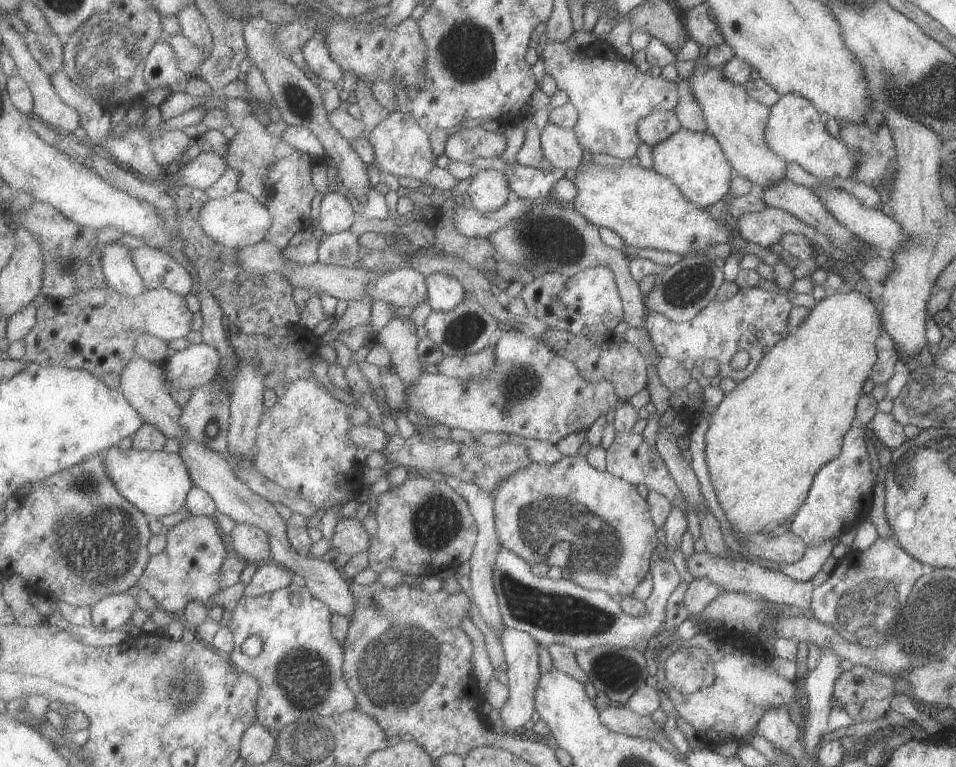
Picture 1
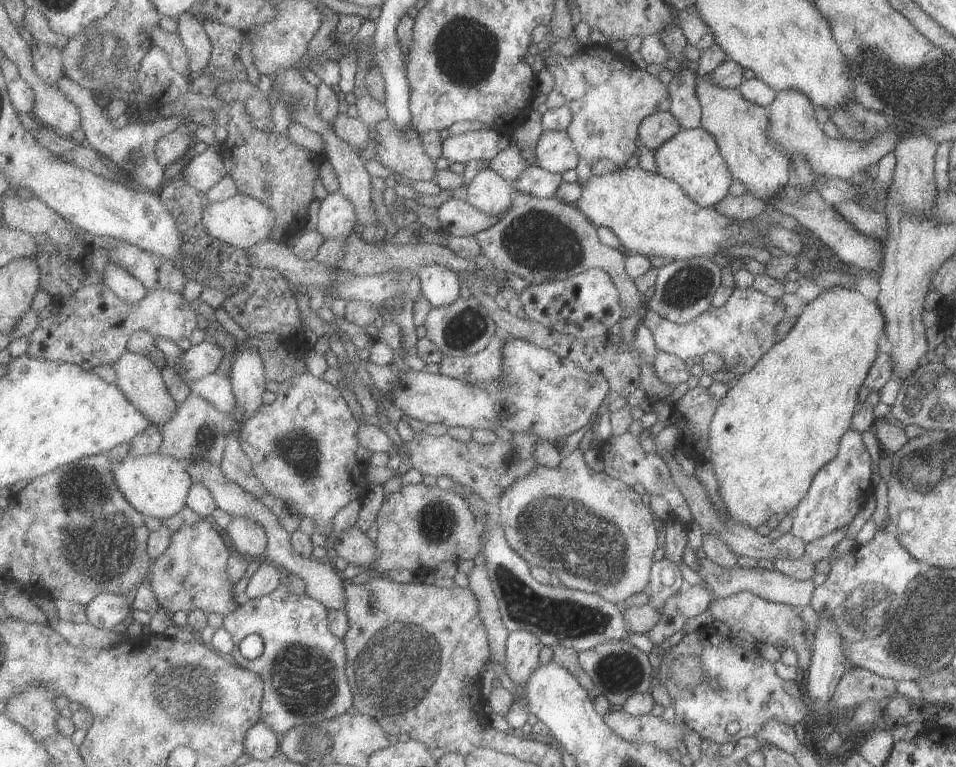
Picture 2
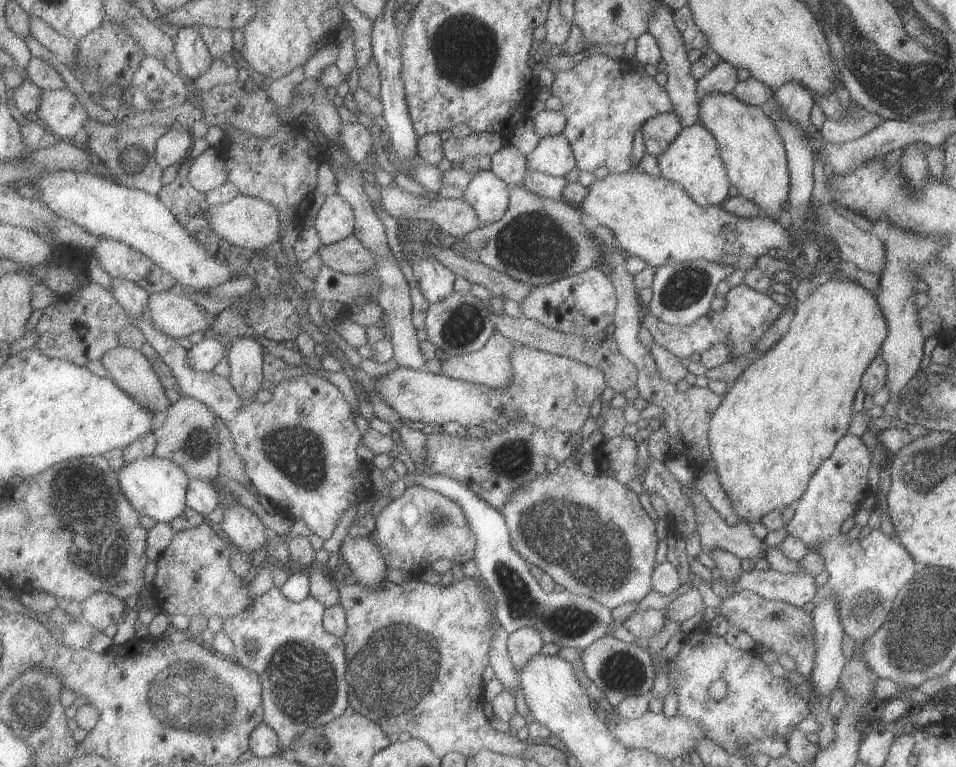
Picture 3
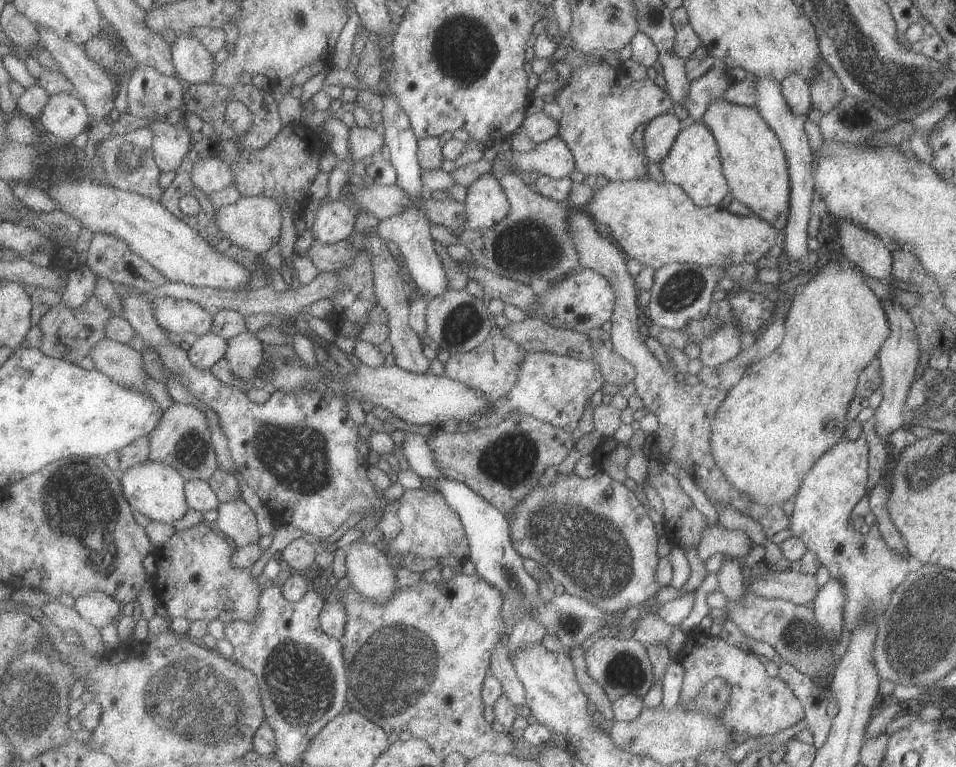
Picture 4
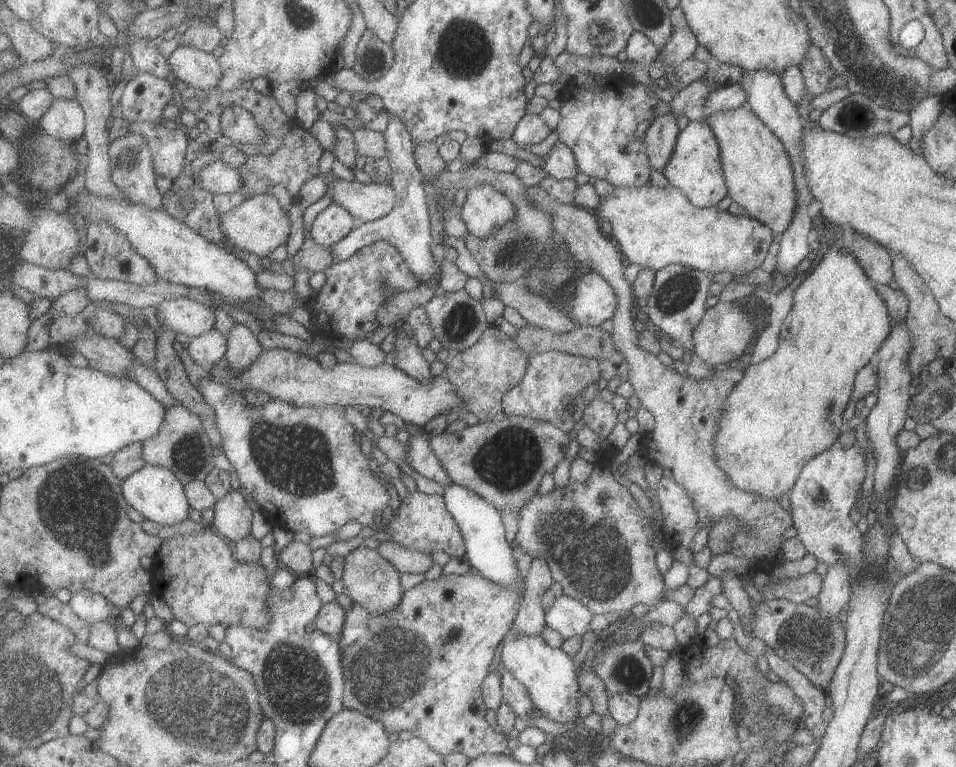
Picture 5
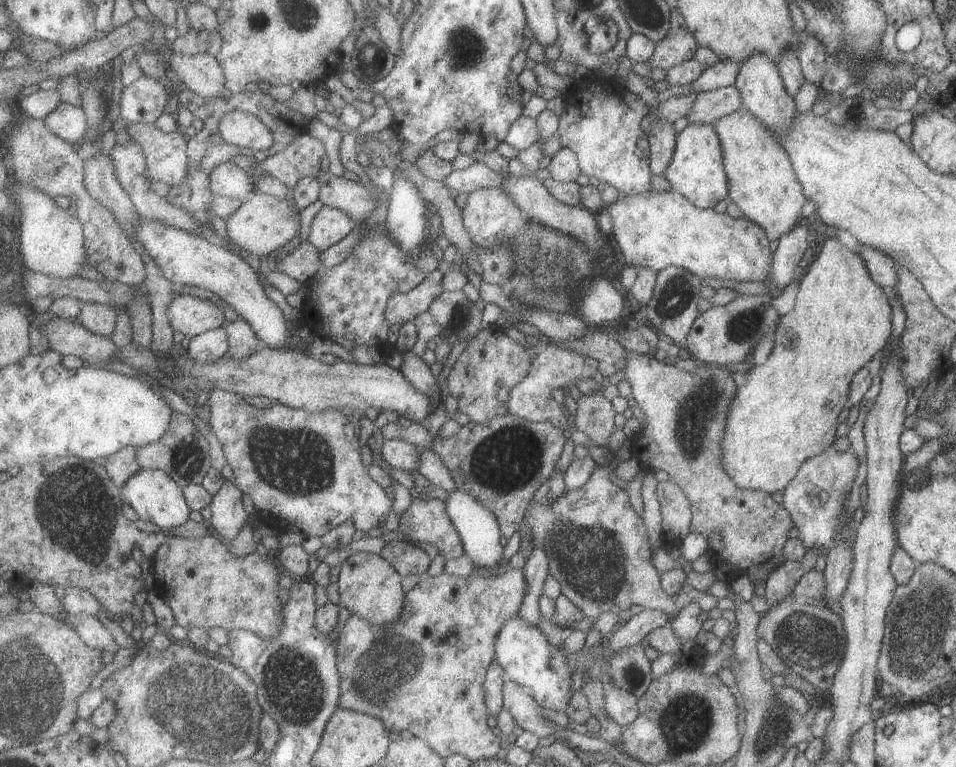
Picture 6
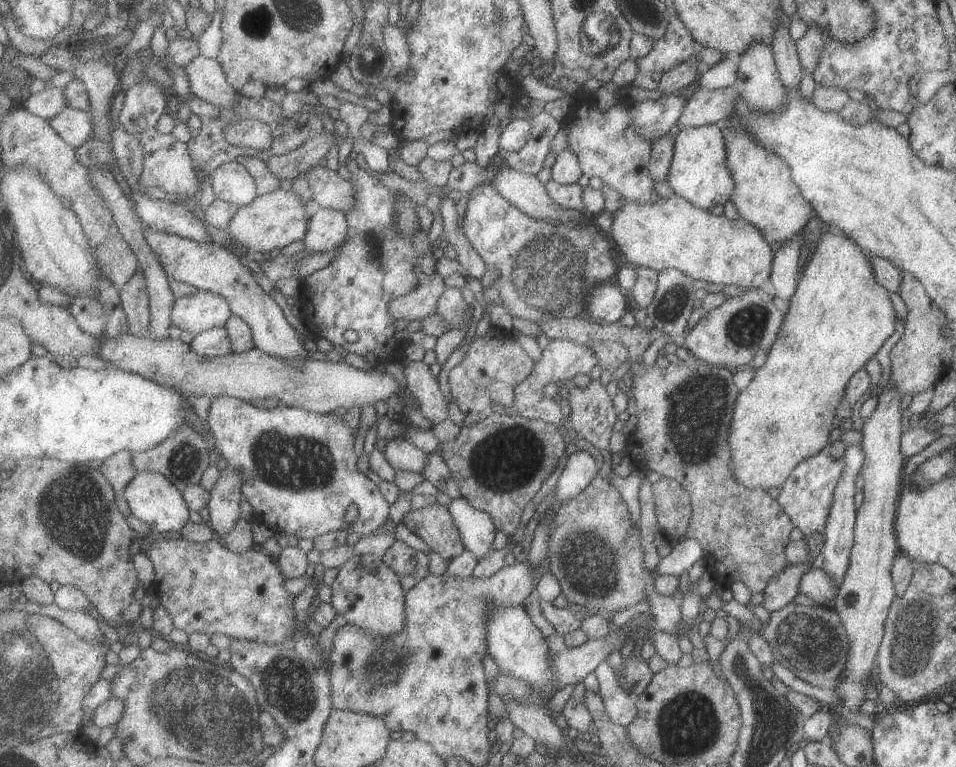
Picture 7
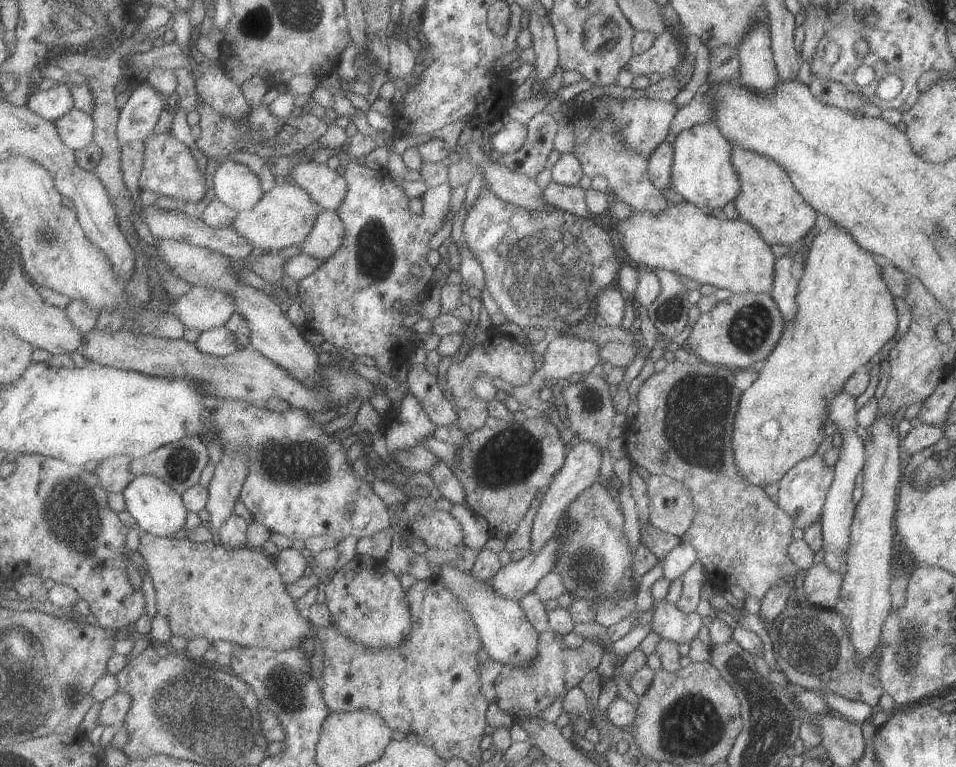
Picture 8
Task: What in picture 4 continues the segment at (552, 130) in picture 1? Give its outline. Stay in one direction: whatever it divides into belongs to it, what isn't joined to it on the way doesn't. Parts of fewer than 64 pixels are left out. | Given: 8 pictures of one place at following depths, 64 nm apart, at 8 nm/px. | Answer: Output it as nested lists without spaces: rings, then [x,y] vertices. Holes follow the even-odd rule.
[[[560,135],[541,142],[530,153],[510,151],[515,172],[538,172],[555,179],[571,176],[576,168],[576,158],[566,140]]]

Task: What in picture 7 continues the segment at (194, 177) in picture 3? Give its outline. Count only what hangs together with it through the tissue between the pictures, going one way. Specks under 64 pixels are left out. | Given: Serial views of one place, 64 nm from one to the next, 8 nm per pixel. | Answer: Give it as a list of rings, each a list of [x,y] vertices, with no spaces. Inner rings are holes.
[[[230,161],[212,174],[216,198],[231,202],[237,207],[249,207],[258,197],[257,182],[245,166]]]

